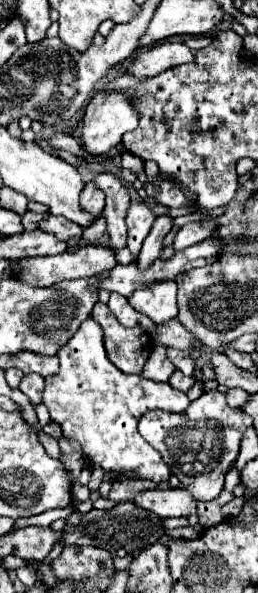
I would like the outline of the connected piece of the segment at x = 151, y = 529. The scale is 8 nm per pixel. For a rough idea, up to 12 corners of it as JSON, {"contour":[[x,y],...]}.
{"contour":[[131,501],[71,513],[63,547],[115,553],[157,543],[161,517]]}

